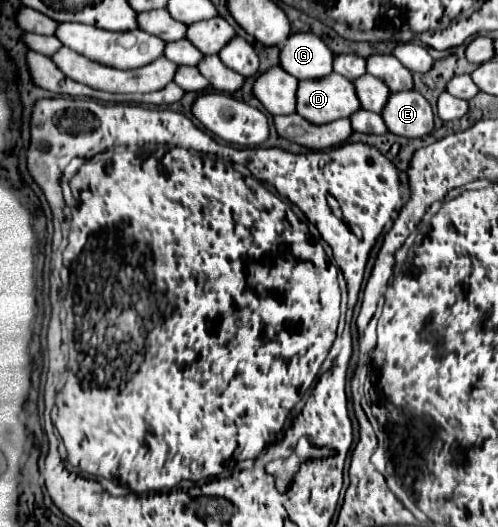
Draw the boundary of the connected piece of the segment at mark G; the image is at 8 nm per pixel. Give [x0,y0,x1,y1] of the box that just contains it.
[279,33,333,79]

